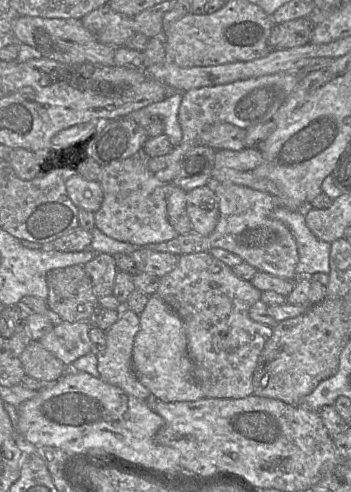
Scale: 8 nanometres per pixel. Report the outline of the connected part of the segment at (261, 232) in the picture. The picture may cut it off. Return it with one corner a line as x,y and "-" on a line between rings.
212,183
212,185
219,202
219,219
211,234
203,236
191,231
187,234
178,234
177,237
167,242
151,243
143,247
177,256
222,248
240,256
257,271
284,279
297,277
296,240
284,223
271,217
271,211
278,206
278,198
241,185
226,183

